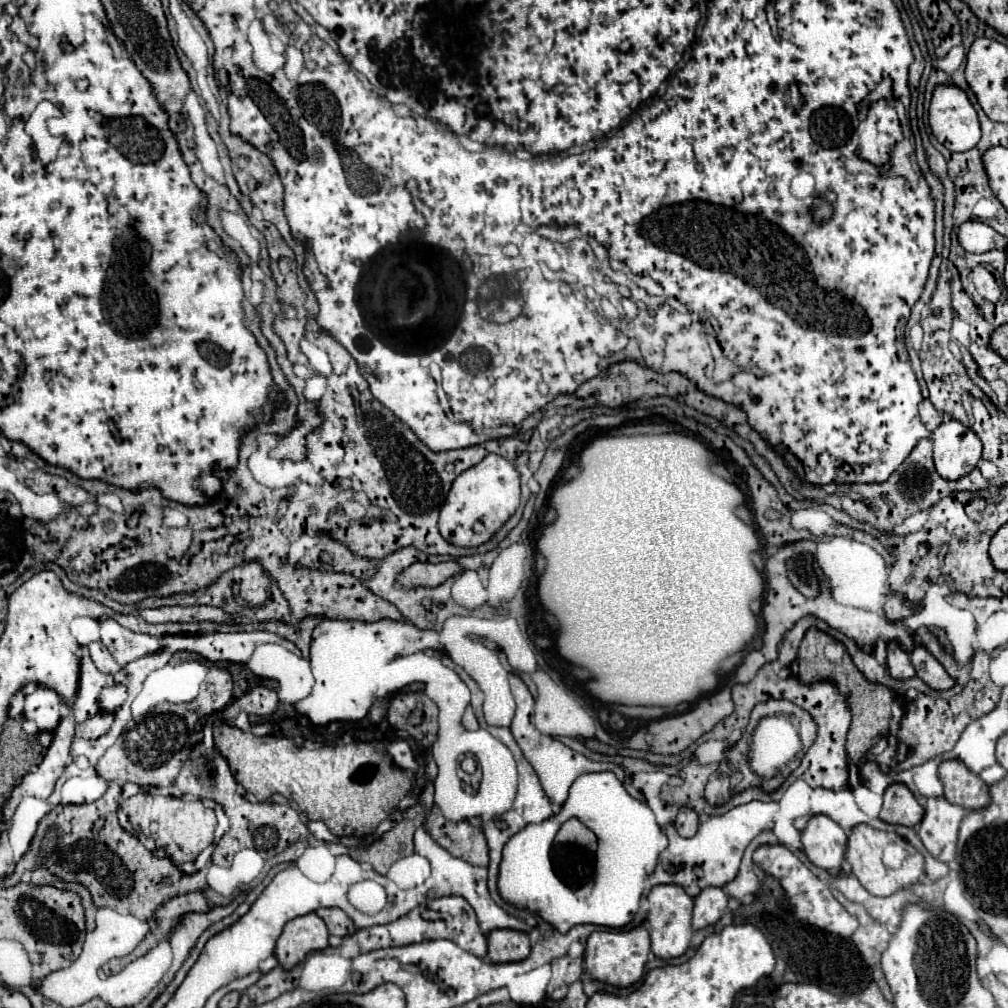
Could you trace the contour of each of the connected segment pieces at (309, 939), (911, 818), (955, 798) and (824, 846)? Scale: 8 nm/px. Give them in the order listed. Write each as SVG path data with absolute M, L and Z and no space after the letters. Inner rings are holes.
M306 913L284 925L276 943L276 959L284 969L300 963L308 953L328 947L328 927L316 913Z
M892 783L884 793L884 805L880 819L886 823L898 823L914 827L922 819L924 809L904 783Z
M958 759L942 761L940 781L944 785L944 797L954 805L972 811L990 803L988 785L976 773L970 773L970 769Z
M814 815L802 829L802 849L806 857L822 869L840 871L848 835L826 815Z

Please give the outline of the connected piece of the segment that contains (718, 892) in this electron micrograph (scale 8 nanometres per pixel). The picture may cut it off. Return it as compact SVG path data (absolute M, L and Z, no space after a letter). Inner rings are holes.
M706 887L700 895L694 897L694 929L702 929L706 925L716 923L728 905L728 895L722 887Z

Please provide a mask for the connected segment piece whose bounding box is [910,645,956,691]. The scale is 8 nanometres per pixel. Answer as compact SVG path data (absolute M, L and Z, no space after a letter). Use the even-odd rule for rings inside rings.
M916 645L914 651L910 653L912 665L916 667L916 675L930 685L936 691L944 691L944 689L952 689L956 679L950 677L946 673L946 669L942 667L942 663L924 647L924 645Z

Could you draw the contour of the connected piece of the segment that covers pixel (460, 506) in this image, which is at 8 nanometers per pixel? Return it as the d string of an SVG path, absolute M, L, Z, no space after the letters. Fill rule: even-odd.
M490 453L478 465L460 473L439 511L440 534L461 547L477 547L489 541L508 521L520 504L520 477L510 461Z

